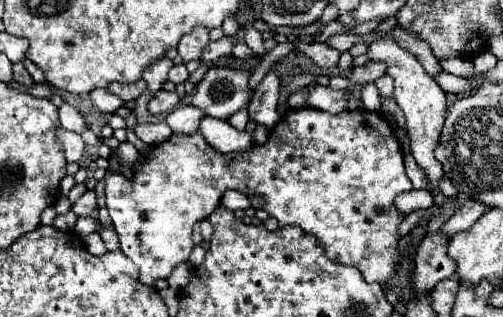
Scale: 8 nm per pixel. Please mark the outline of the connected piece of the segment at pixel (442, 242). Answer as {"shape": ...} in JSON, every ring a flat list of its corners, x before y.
{"shape":[[441,231,427,233,415,253,415,271,413,271,413,291,427,293,439,281,455,275,455,261,447,255,449,237]]}

